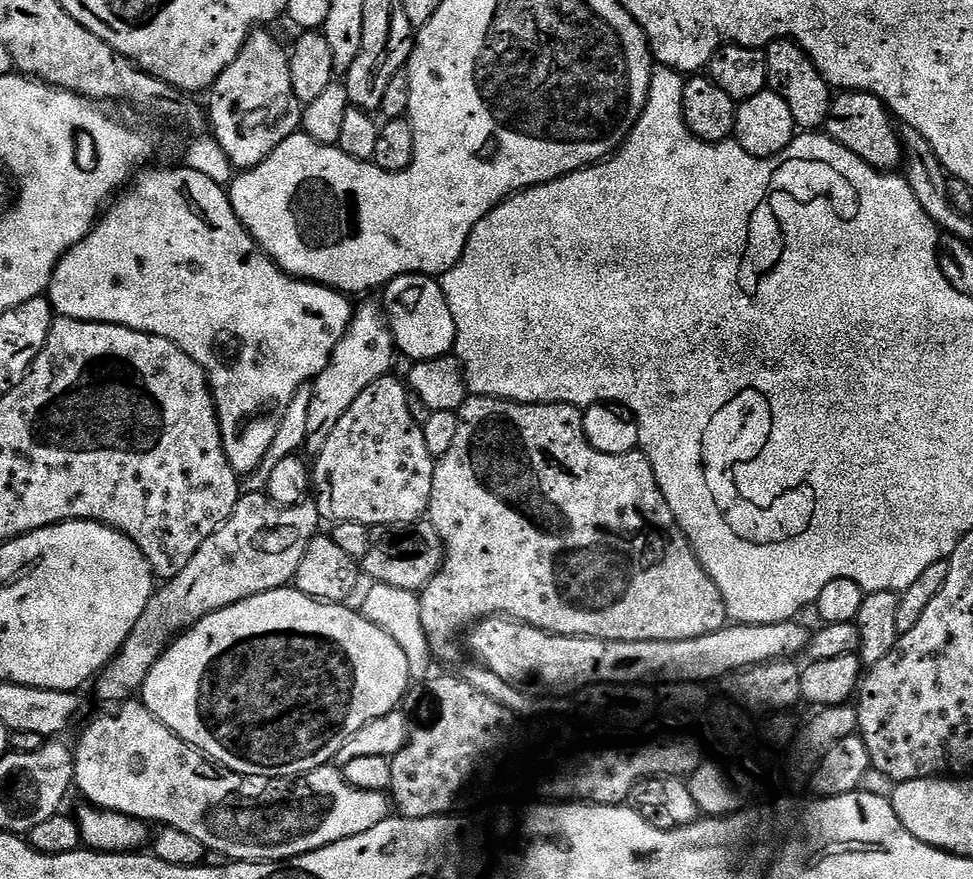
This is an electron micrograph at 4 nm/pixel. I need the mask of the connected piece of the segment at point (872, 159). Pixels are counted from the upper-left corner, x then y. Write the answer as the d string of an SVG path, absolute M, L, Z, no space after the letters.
M844 90L833 99L832 108L828 111L826 132L833 140L846 146L846 150L858 154L858 158L862 158L862 162L871 168L877 168L879 172L892 172L902 164L902 136L895 127L892 113L877 96Z

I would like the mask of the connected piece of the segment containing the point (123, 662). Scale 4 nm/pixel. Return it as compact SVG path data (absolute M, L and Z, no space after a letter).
M249 491L241 495L239 502L234 506L234 514L230 514L226 523L217 532L210 534L210 538L206 538L202 546L198 546L198 554L190 558L186 570L182 570L182 574L160 586L164 588L157 587L153 591L142 618L138 618L134 630L126 638L120 651L112 657L112 661L104 667L103 672L99 673L95 681L97 694L104 700L116 700L115 702L129 699L143 689L154 662L163 654L177 630L187 630L204 616L231 604L237 604L240 600L291 585L296 579L298 562L302 562L306 546L310 546L312 539L318 535L319 528L316 527L321 527L321 524L320 511L316 509L315 503L284 506L274 502L264 492Z

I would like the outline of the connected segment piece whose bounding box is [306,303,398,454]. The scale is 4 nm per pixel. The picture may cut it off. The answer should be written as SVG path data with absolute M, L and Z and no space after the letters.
M379 303L364 304L361 308L359 305L353 311L352 321L342 342L338 342L338 346L334 346L334 354L330 358L326 370L322 370L322 374L318 374L311 385L312 397L310 398L310 418L308 419L308 439L306 441L309 453L318 453L322 450L322 446L326 446L326 438L330 438L334 426L338 426L338 418L342 418L342 414L346 414L346 410L350 410L354 398L358 398L358 394L362 394L362 390L366 390L366 386L370 386L370 382L378 382L378 378L389 375L393 371L392 359L395 356L398 356L396 338L388 324L388 317L384 315L383 307Z

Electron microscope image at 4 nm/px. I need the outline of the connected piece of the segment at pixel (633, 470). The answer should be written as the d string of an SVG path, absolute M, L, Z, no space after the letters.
M469 395L459 408L458 415L460 421L454 443L444 456L436 460L428 503L427 519L431 520L434 530L438 530L440 541L444 544L444 563L440 566L439 574L418 593L422 629L437 661L454 659L456 648L451 640L456 632L463 633L476 621L489 616L510 616L544 632L553 632L555 636L589 636L599 640L626 642L702 638L729 623L726 602L714 578L706 574L688 536L676 525L674 510L670 510L670 502L666 502L660 492L654 470L643 452L602 454L602 450L594 450L584 433L584 413L573 404L519 404L513 400L499 400L497 396Z

